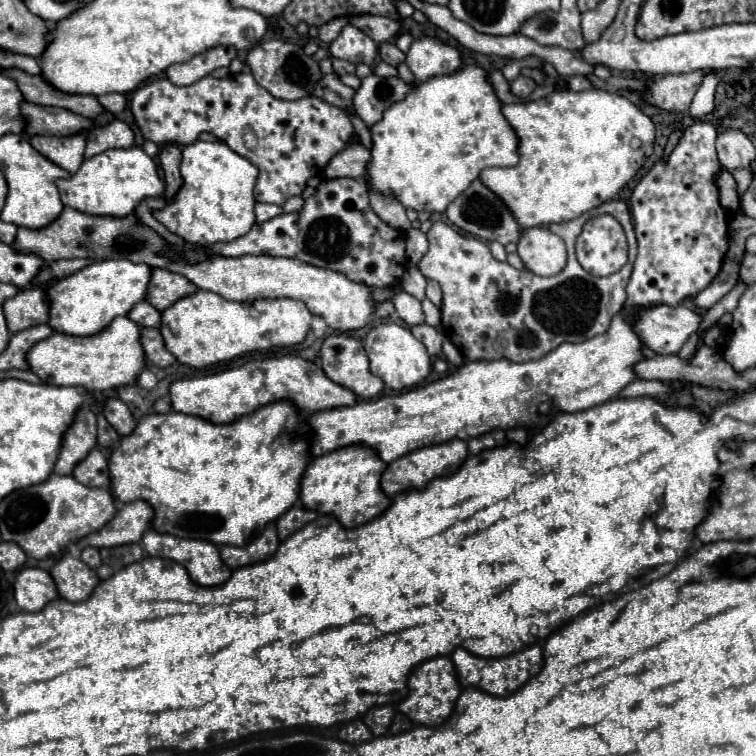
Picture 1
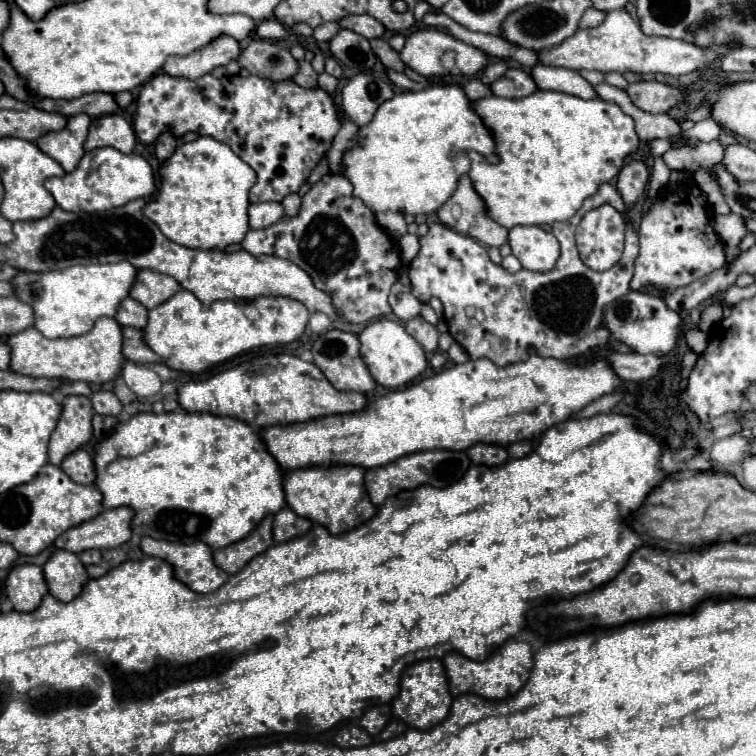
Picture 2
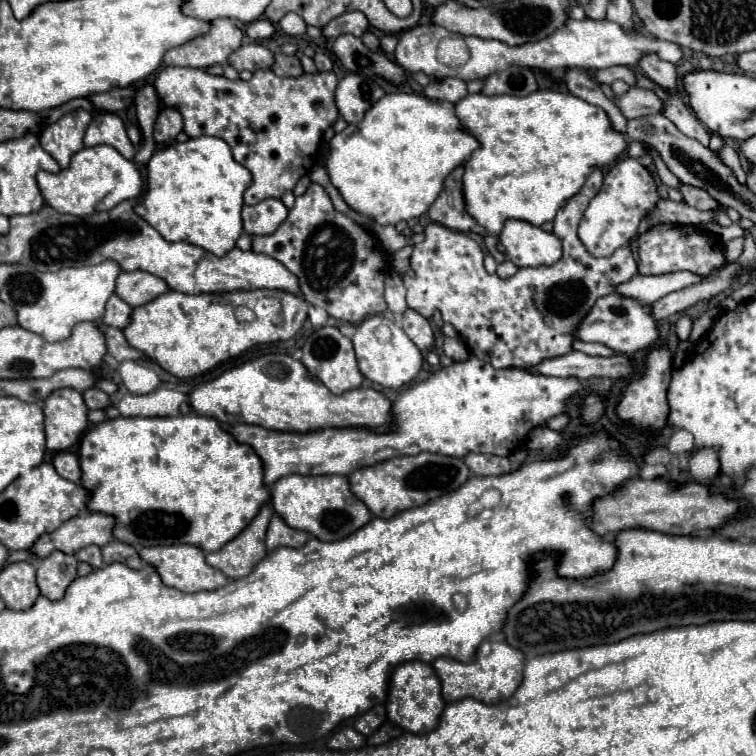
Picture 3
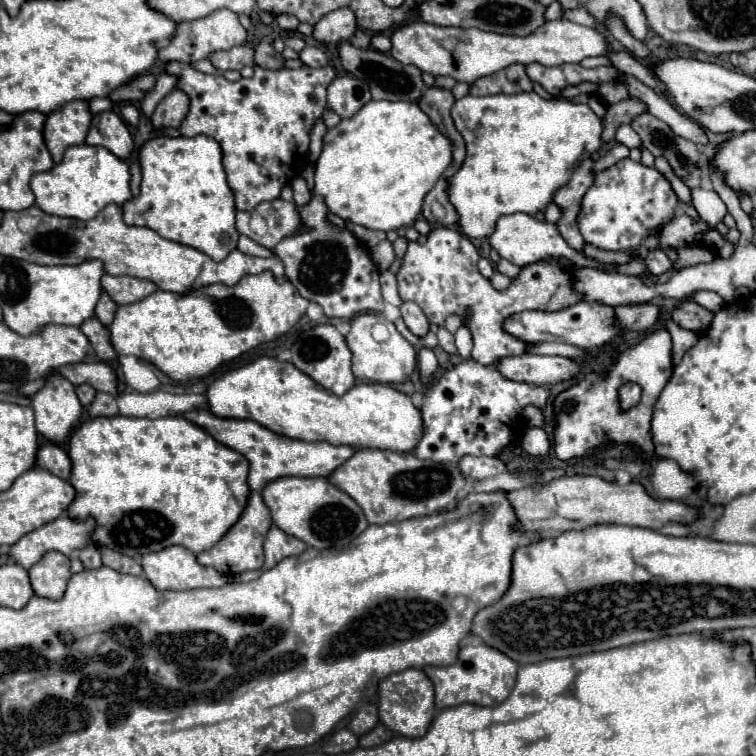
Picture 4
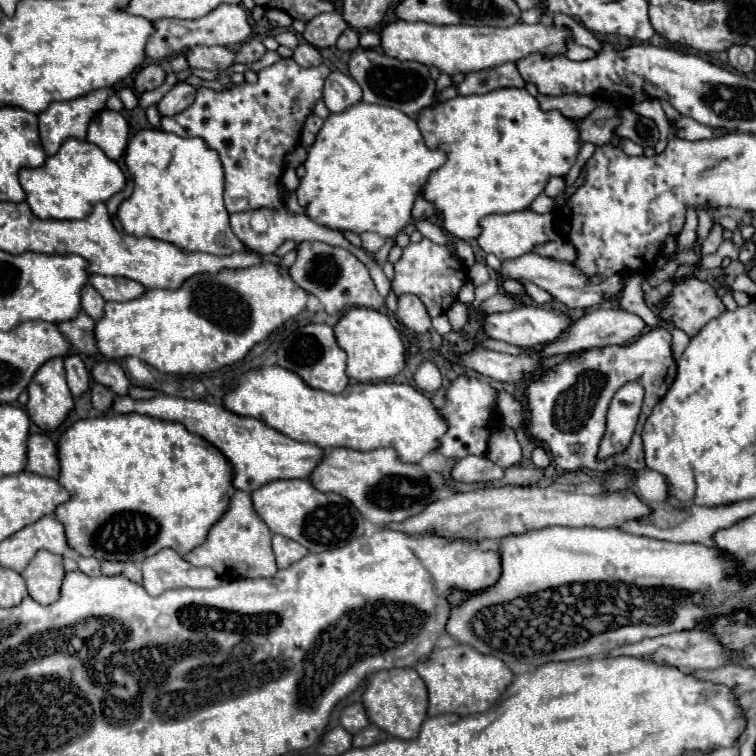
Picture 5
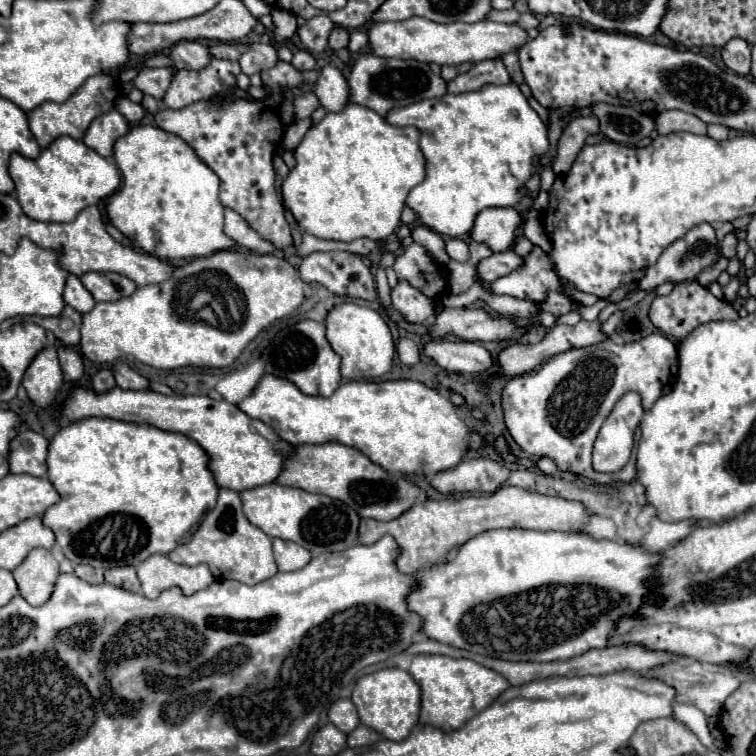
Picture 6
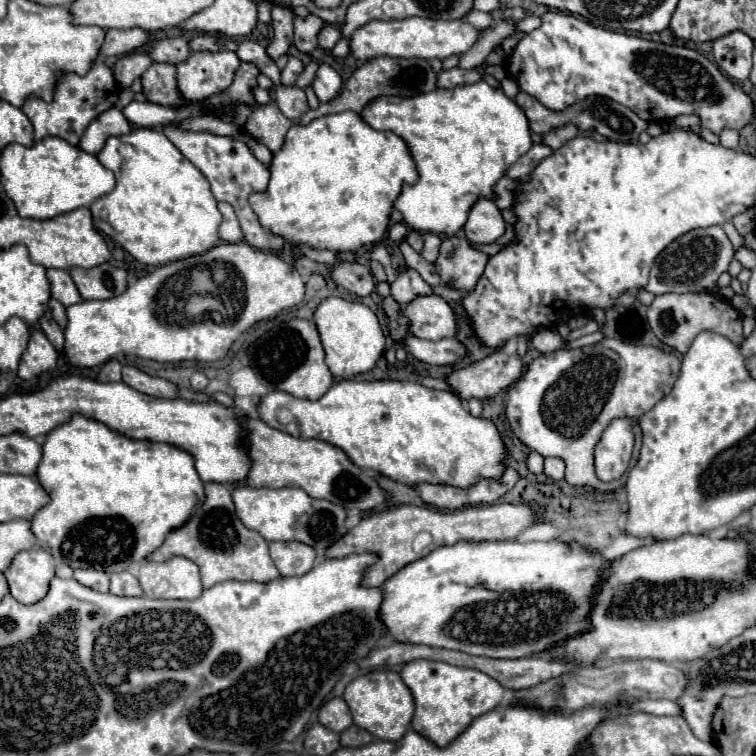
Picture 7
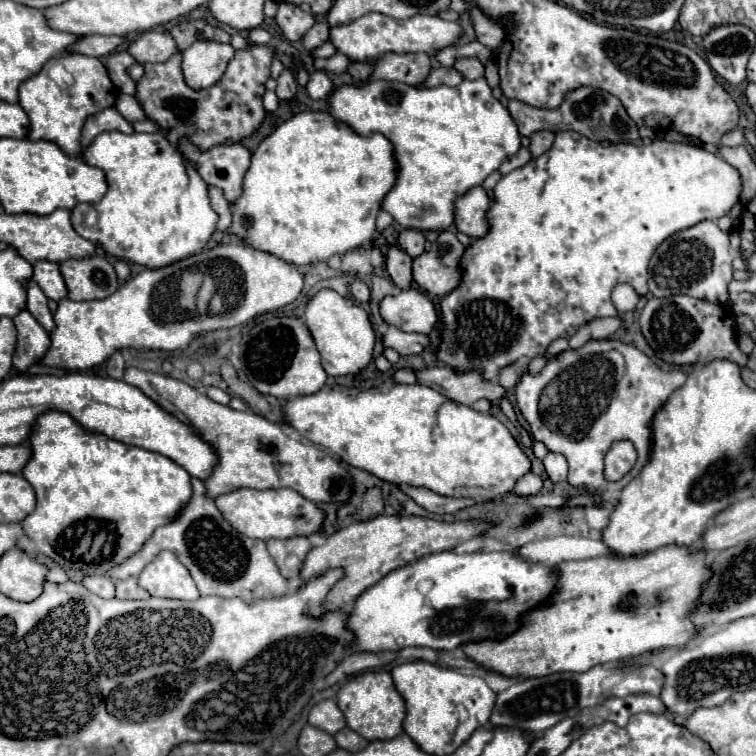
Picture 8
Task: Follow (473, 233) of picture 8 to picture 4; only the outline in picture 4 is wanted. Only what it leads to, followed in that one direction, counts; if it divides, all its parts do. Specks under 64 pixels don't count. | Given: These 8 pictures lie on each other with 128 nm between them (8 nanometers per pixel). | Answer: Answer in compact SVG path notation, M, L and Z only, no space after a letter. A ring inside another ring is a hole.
M510 214L510 216L502 216L496 222L496 230L490 236L490 246L494 250L498 250L498 254L506 260L510 260L516 266L528 266L540 260L548 260L548 258L568 258L572 264L576 266L590 266L592 262L588 262L580 252L572 250L564 238L560 236L556 224L548 224L548 222L540 222L534 216L528 214ZM632 260L632 262L624 264L624 266L620 266L618 272L624 272L624 274L636 274L636 276L644 276L644 274L648 274L648 272L646 272L646 264L644 264L644 260Z

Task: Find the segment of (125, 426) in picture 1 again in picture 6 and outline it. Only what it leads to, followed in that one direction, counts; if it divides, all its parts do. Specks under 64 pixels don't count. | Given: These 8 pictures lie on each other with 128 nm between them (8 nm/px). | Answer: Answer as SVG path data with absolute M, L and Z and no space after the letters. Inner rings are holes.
M58 348L58 358L64 370L64 380L66 382L78 382L84 376L84 364L80 352L74 348Z

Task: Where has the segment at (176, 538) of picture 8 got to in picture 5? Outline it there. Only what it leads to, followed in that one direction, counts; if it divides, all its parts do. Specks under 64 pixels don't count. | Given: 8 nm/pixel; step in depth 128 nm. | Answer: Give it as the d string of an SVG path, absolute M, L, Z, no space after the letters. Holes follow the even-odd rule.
M238 490L232 500L228 512L212 526L206 542L186 554L188 562L194 566L208 566L220 574L224 580L234 578L270 578L276 574L276 560L272 558L272 532L270 528L260 520L252 506L252 496L248 492Z

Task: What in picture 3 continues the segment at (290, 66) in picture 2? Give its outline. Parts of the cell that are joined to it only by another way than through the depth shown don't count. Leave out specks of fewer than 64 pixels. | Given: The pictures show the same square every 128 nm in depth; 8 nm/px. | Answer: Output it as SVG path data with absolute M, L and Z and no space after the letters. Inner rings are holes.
M244 44L240 46L232 58L228 58L228 64L234 66L238 72L240 70L250 70L250 72L256 72L256 70L270 70L274 66L274 54L262 46L262 44Z

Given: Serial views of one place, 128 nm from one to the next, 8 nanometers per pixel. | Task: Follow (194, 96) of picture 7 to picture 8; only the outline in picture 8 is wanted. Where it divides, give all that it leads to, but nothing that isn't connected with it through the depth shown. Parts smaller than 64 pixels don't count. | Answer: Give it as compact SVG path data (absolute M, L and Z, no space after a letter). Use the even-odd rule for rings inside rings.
M196 42L182 52L184 80L192 90L204 90L220 82L234 48L222 42Z

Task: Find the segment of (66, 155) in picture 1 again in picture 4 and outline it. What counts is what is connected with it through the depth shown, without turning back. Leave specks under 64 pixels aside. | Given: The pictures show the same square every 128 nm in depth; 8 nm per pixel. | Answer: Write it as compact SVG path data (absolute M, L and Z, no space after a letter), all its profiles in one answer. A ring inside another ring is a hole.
M74 100L66 106L54 110L48 114L46 126L44 126L44 142L58 164L64 156L64 150L68 146L84 144L84 138L90 128L92 112L88 108L88 102Z

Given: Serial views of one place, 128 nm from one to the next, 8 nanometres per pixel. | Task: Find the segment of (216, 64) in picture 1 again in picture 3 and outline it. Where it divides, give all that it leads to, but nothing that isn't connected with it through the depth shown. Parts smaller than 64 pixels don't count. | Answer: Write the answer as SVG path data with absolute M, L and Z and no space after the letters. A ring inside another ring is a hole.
M218 18L204 38L168 50L168 54L164 54L164 64L200 70L206 70L212 64L226 64L228 56L240 48L242 36L242 30L238 30L230 18Z

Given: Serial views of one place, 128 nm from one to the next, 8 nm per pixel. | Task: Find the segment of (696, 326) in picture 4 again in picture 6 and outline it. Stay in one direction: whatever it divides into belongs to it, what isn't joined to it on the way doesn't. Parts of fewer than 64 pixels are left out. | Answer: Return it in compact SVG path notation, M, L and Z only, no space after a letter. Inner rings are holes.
M696 280L678 282L668 296L656 296L650 306L652 324L674 340L684 340L696 326L700 326L704 322L732 320L732 318L738 318L738 312L732 308L732 304L718 300L706 286L698 284Z

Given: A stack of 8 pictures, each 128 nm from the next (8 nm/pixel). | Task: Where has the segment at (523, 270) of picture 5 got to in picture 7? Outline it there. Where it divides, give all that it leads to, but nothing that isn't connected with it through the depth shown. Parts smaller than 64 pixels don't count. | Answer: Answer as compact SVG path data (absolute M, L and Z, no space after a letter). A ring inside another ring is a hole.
M450 236L442 242L436 268L444 282L456 286L458 290L470 292L480 280L488 260L490 256L472 248L466 238Z

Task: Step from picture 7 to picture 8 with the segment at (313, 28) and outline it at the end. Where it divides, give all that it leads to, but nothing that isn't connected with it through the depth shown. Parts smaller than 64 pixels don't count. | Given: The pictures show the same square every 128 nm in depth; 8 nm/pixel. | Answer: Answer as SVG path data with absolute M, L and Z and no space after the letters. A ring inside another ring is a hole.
M278 4L276 12L276 22L282 30L288 30L288 40L290 42L300 42L304 34L314 26L314 16L306 14L300 10L300 6L292 4Z

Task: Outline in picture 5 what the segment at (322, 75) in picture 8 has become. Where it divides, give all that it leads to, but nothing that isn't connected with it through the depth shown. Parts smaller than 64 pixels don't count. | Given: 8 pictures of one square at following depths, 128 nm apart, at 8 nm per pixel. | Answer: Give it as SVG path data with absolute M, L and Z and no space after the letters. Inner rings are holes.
M338 70L330 72L324 84L324 104L330 112L344 112L352 104L362 100L362 90L358 82Z

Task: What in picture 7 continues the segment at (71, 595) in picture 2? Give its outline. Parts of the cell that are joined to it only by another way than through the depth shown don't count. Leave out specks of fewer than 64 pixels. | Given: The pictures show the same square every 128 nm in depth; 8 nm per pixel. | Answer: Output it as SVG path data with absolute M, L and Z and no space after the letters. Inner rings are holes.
M44 548L20 552L12 566L4 572L8 578L10 594L22 604L36 604L48 594L50 580L54 578L54 558Z

